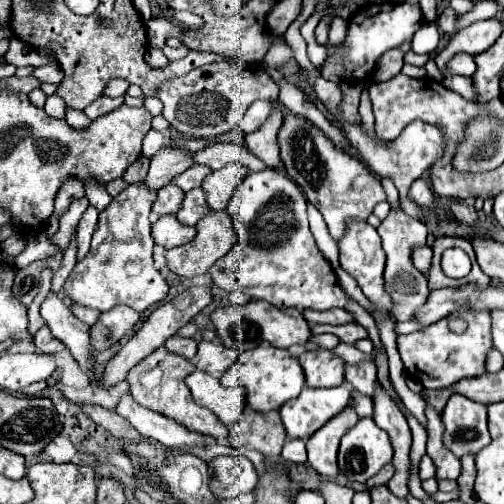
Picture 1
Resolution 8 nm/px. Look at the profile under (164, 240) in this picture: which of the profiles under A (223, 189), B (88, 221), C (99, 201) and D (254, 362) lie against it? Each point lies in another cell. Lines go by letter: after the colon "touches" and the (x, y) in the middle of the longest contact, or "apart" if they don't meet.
A: apart
B: apart
C: apart
D: apart

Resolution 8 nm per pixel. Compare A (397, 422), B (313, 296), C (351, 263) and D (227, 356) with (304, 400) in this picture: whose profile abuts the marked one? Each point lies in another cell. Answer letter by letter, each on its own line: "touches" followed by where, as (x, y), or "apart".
A: apart
B: apart
C: apart
D: apart

